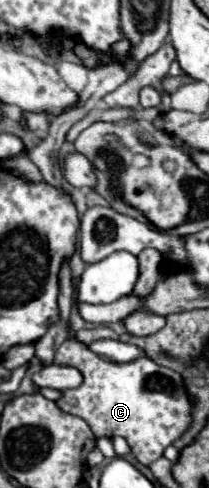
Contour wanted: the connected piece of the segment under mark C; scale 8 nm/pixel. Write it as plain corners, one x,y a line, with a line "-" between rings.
67,339
57,349
53,363
71,365
79,369
79,373
83,375
83,383
79,387
63,391
61,399
57,399
57,407
69,415
83,417
93,427
93,433
97,439
115,437
115,435
125,437
133,455
143,465
151,465
155,459
159,459
165,447
169,447
189,427
191,417
187,411
191,411
191,399
183,389
183,379
173,369
163,369
161,365
155,365
155,361
151,361
149,357
137,357
135,361
129,361
129,363
113,363
113,361
105,361
99,355
95,355
85,343

